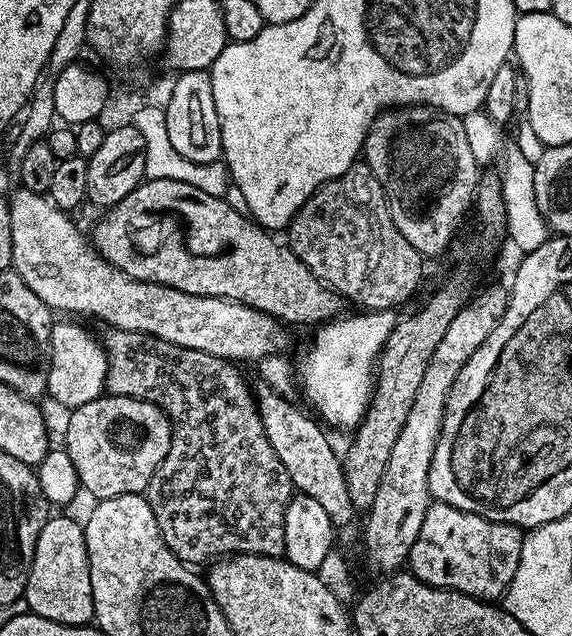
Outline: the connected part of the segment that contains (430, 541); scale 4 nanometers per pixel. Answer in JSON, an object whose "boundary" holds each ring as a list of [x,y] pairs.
{"boundary":[[[432,501],[426,509],[418,541],[414,541],[414,549],[408,554],[407,566],[411,574],[431,587],[496,601],[508,590],[514,569],[518,569],[524,536],[525,532],[513,523],[495,523],[454,509],[454,505]]]}

